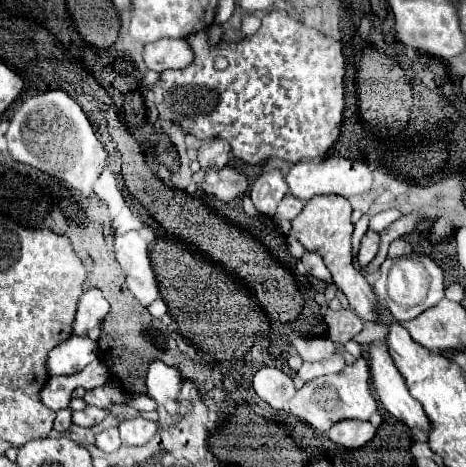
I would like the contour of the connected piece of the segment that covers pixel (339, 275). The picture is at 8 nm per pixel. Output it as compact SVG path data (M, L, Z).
M315 196L315 198L311 198L305 204L303 212L291 220L291 230L289 230L291 238L301 242L309 252L317 252L325 260L325 266L329 268L335 284L347 294L351 308L355 308L355 312L361 318L375 322L377 320L375 310L379 308L379 302L377 302L377 296L371 290L369 282L365 280L365 276L353 266L351 234L353 234L351 204L343 196Z

